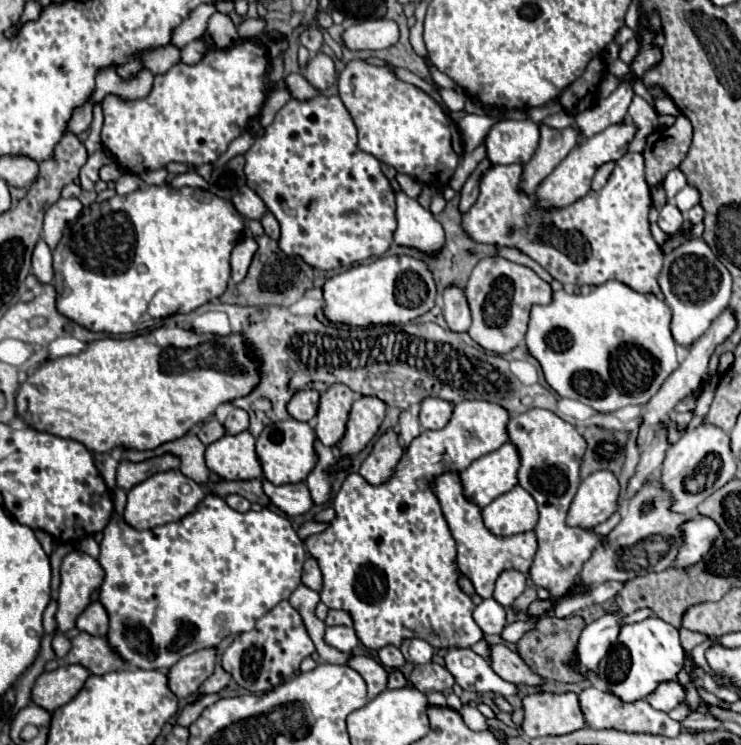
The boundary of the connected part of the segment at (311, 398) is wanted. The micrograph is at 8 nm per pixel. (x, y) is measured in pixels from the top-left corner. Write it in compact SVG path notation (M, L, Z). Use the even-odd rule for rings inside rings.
M302 390L292 396L288 402L288 414L300 422L310 422L316 416L320 402L320 392L318 390Z

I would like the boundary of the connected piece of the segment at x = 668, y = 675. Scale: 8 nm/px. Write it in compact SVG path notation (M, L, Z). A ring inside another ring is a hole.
M652 616L646 618L642 622L624 626L618 634L618 640L614 642L614 646L610 648L610 652L606 654L606 658L600 662L598 666L598 678L608 682L608 692L616 694L622 702L636 702L646 698L648 694L652 694L652 690L656 690L656 686L660 682L668 682L668 680L678 680L678 672L684 666L684 650L680 646L680 638L678 638L678 630L670 624L666 624L664 620Z

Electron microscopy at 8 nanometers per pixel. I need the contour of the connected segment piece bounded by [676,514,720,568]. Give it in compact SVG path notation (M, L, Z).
M694 514L694 518L690 522L686 522L682 526L684 530L684 546L678 552L676 558L676 566L692 566L698 560L702 560L702 556L706 556L706 552L710 550L710 546L714 544L716 536L720 534L718 526L714 524L714 520Z

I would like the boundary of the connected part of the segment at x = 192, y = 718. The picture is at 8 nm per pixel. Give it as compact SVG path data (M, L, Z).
M210 694L210 696L198 698L198 700L190 702L190 704L186 704L186 708L182 710L182 714L178 716L178 724L180 724L180 726L190 726L192 722L196 722L196 718L202 714L202 710L208 708L214 700L218 700L218 696Z

